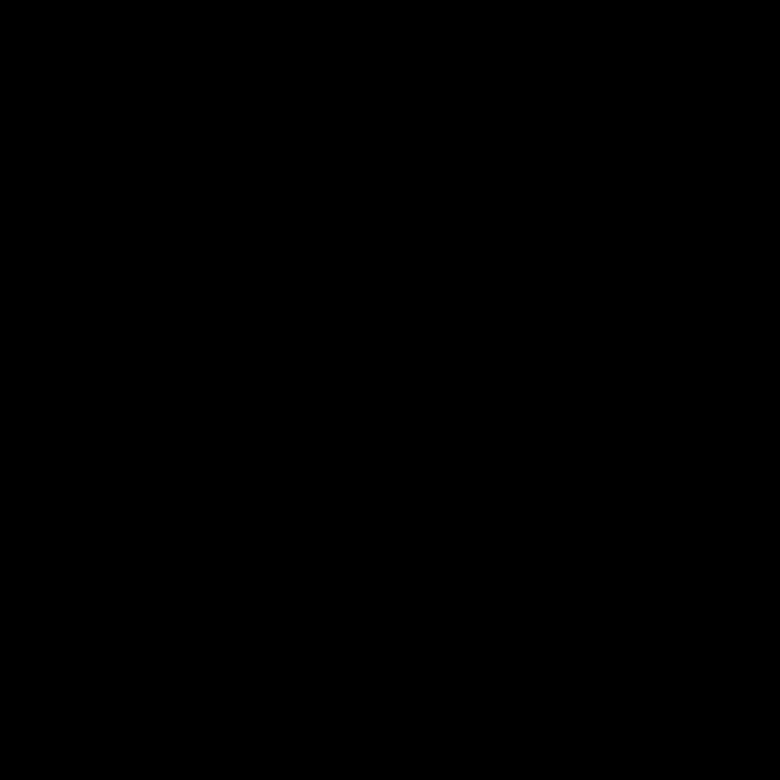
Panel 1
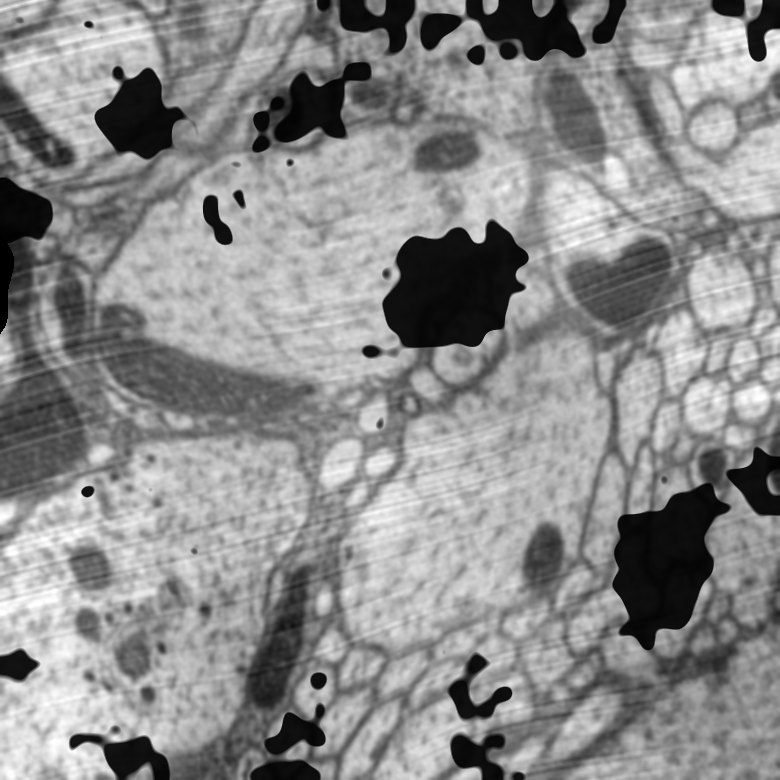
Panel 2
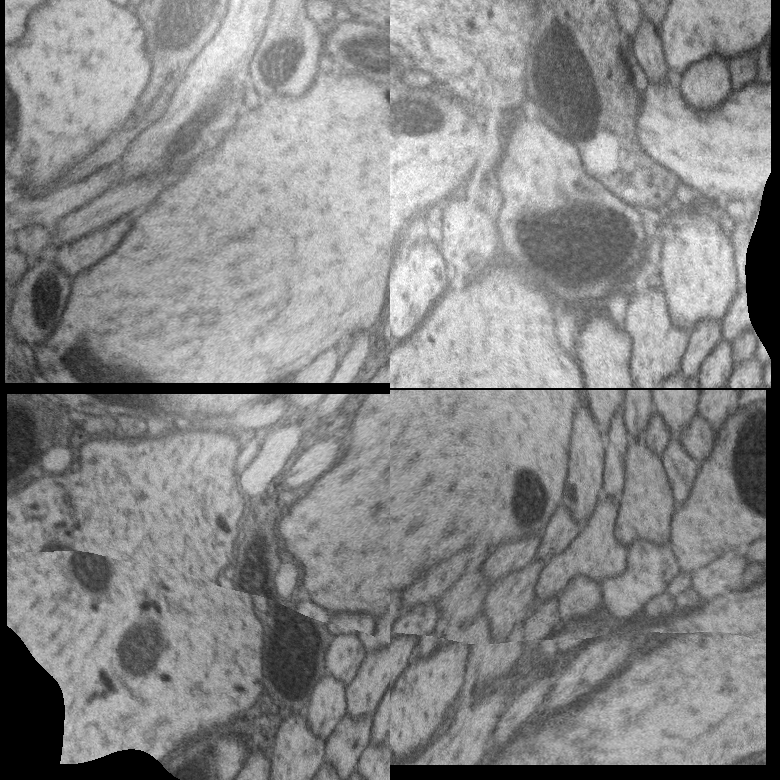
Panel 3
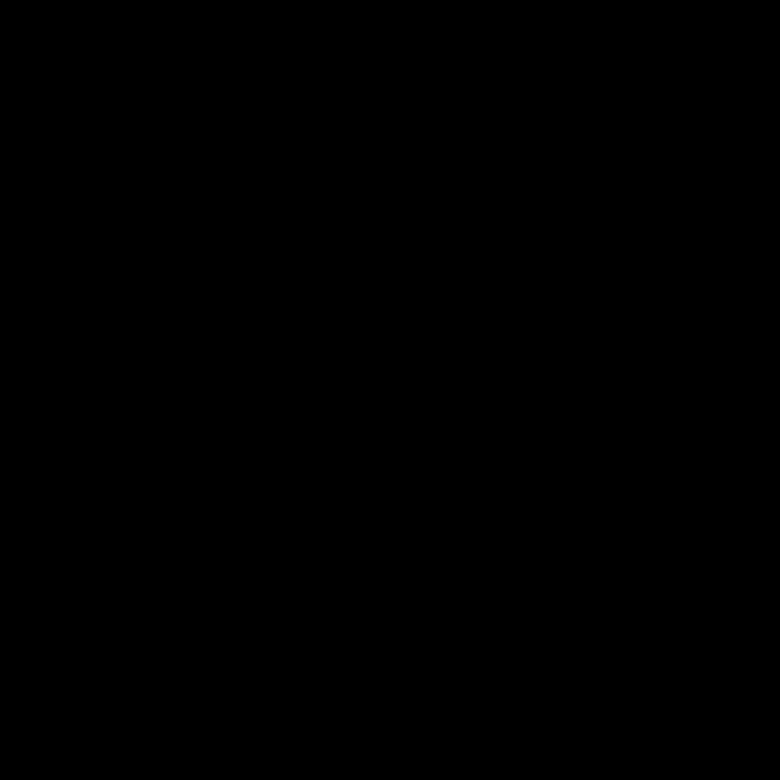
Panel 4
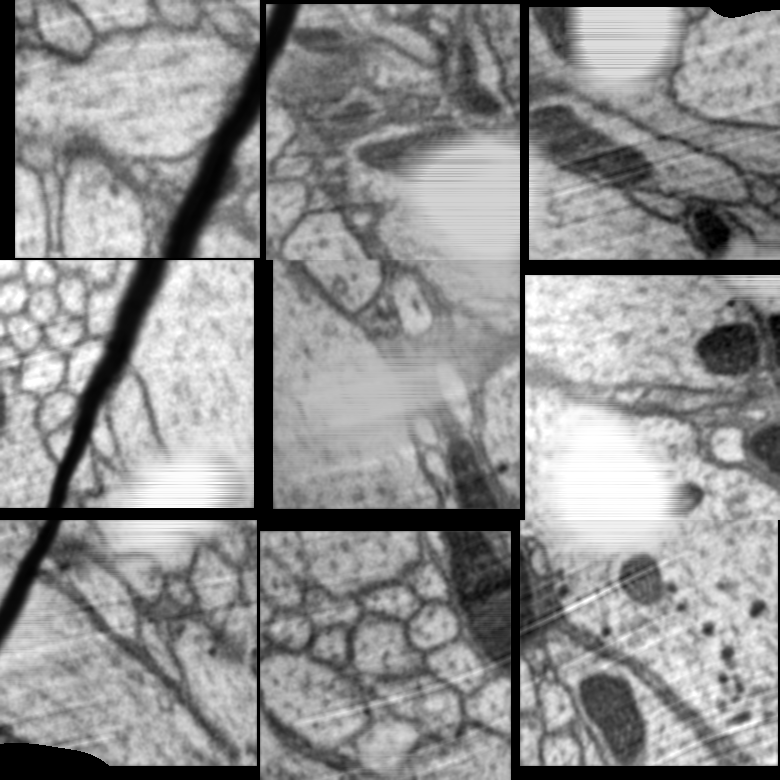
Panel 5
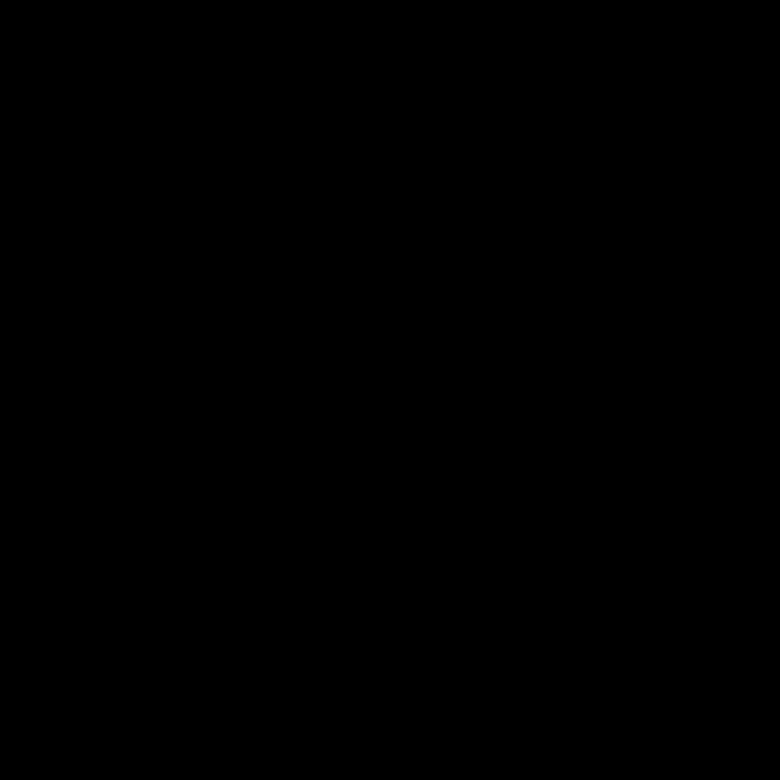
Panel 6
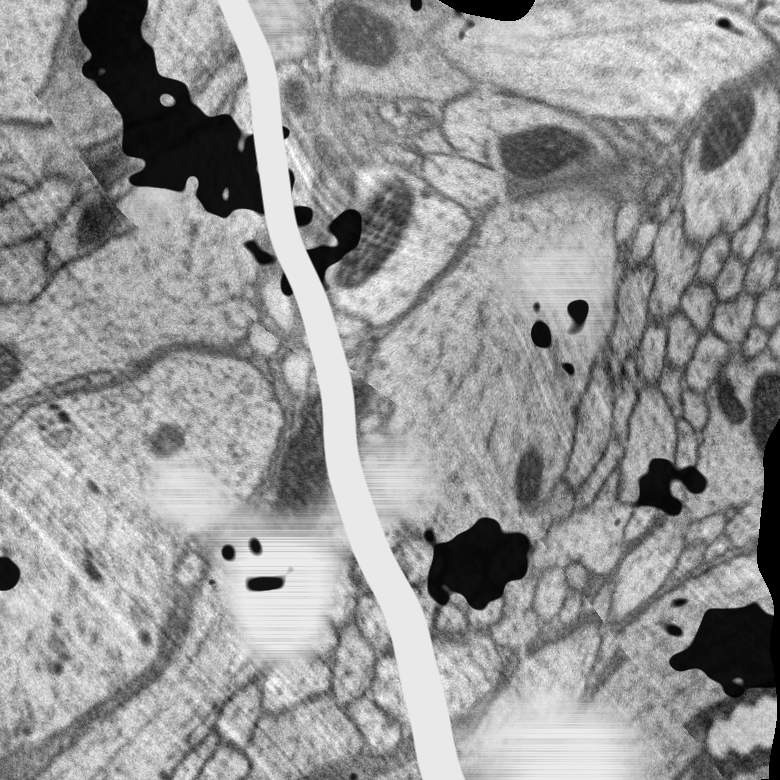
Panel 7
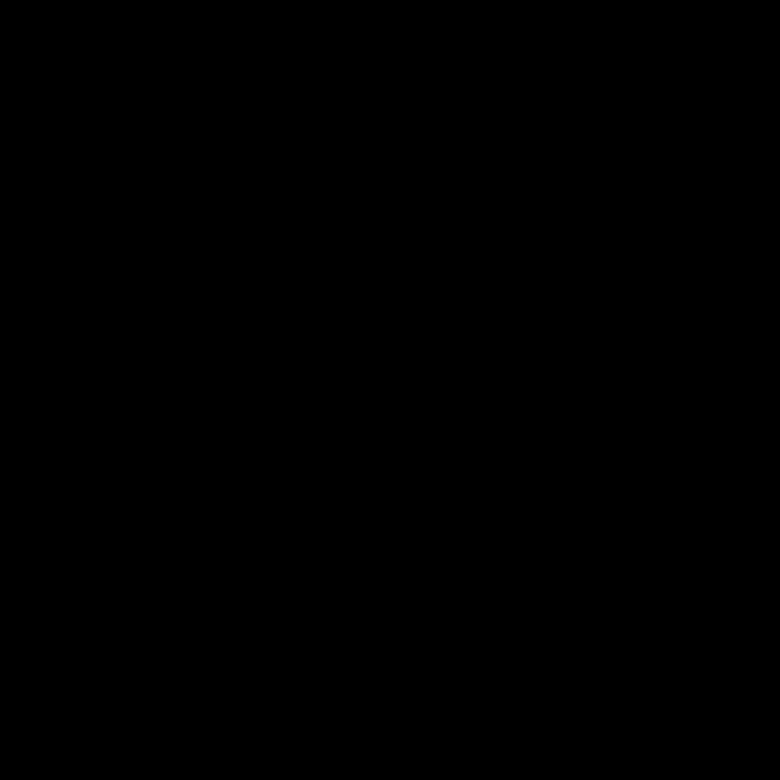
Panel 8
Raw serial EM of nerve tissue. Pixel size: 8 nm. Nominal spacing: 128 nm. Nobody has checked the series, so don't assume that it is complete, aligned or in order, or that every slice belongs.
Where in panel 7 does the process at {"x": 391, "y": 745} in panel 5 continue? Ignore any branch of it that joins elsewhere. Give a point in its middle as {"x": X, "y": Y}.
{"x": 382, "y": 733}

